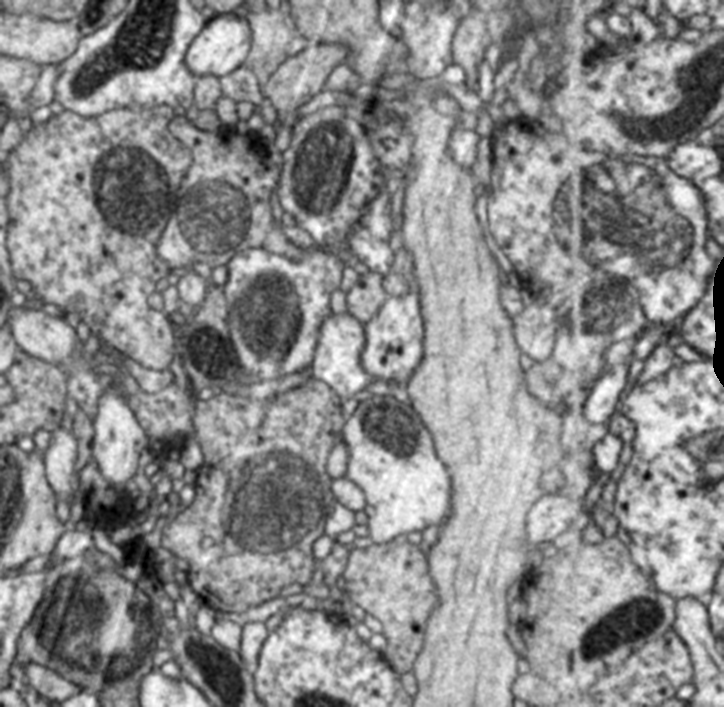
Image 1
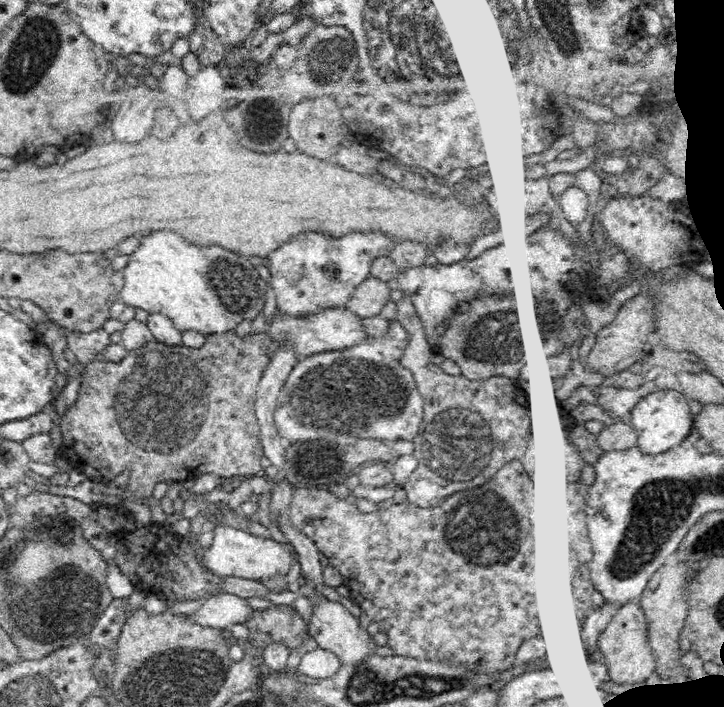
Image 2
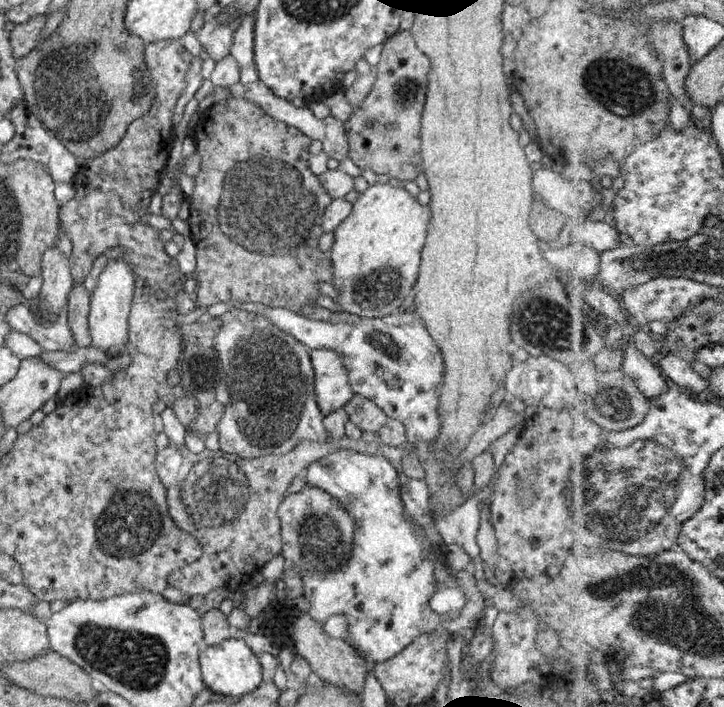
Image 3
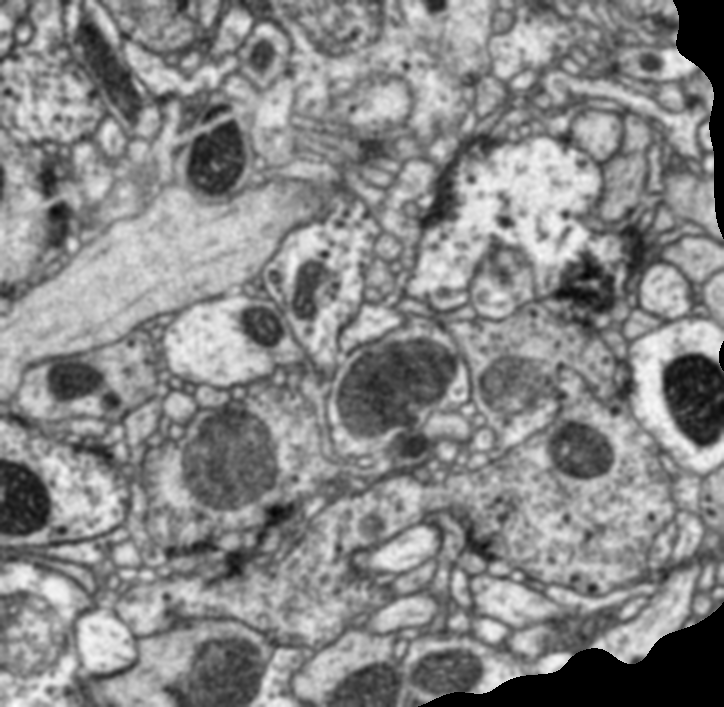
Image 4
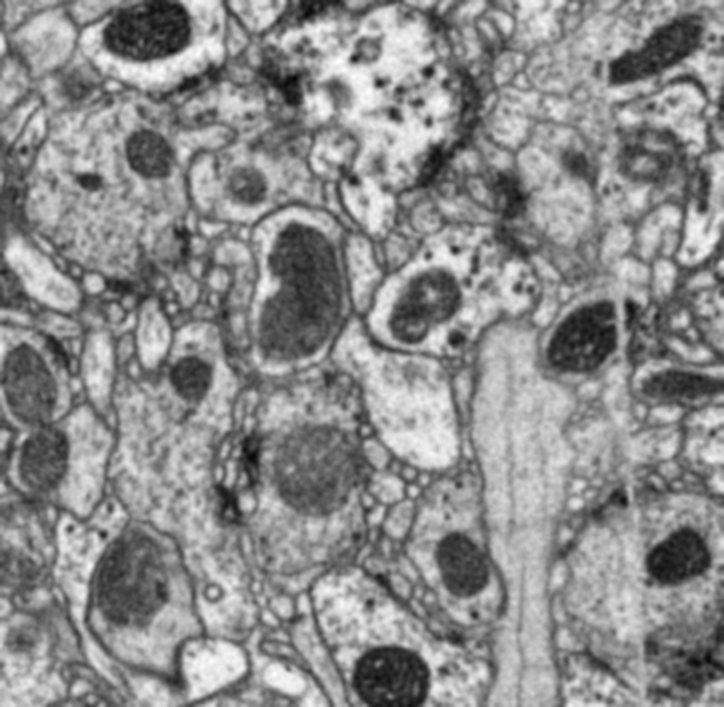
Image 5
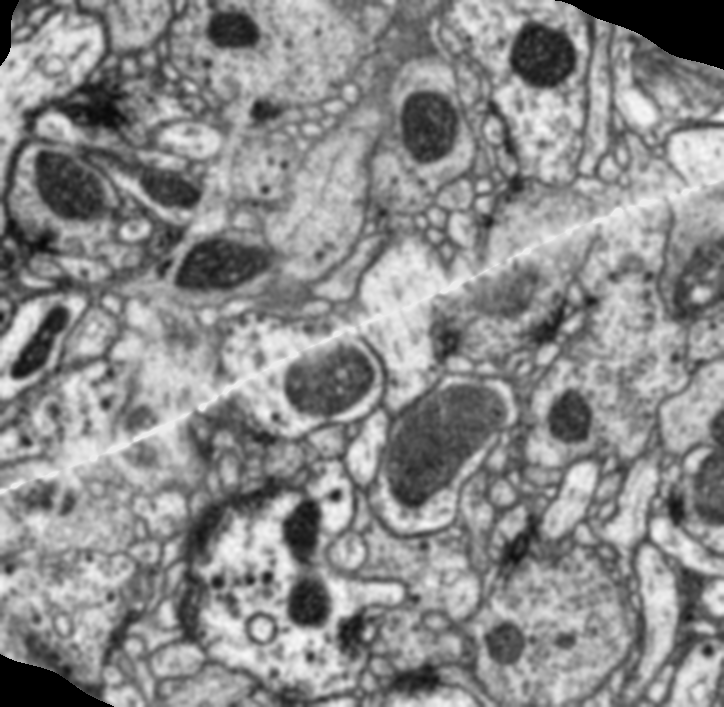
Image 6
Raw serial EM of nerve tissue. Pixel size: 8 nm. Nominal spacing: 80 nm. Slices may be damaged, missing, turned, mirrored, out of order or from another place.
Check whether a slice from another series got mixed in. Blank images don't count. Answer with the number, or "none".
none

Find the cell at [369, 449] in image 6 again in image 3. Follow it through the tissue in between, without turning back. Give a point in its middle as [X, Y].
[330, 387]

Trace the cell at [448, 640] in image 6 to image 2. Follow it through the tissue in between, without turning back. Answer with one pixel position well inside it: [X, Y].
[470, 432]

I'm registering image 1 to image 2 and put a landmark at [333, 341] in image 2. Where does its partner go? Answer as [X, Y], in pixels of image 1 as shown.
[323, 330]

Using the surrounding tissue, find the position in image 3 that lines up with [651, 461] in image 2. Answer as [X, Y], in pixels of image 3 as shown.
[186, 653]

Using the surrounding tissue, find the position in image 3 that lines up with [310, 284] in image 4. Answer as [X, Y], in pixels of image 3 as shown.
[390, 353]

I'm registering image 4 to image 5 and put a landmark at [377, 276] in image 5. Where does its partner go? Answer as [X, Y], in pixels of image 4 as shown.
[369, 314]

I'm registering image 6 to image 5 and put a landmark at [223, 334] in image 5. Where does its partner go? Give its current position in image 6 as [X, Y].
[520, 444]

